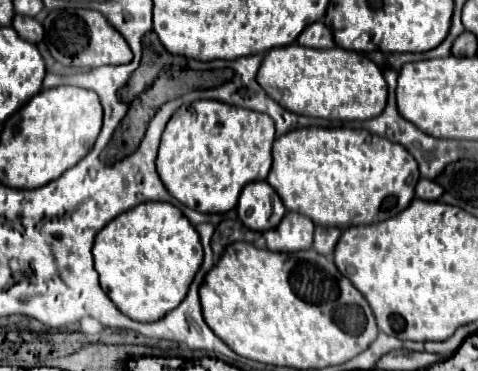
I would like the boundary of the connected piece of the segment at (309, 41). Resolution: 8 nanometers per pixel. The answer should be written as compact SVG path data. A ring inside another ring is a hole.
M314 22L310 24L298 38L298 44L302 46L310 46L310 48L334 48L336 42L332 38L332 32L322 24L322 22Z

